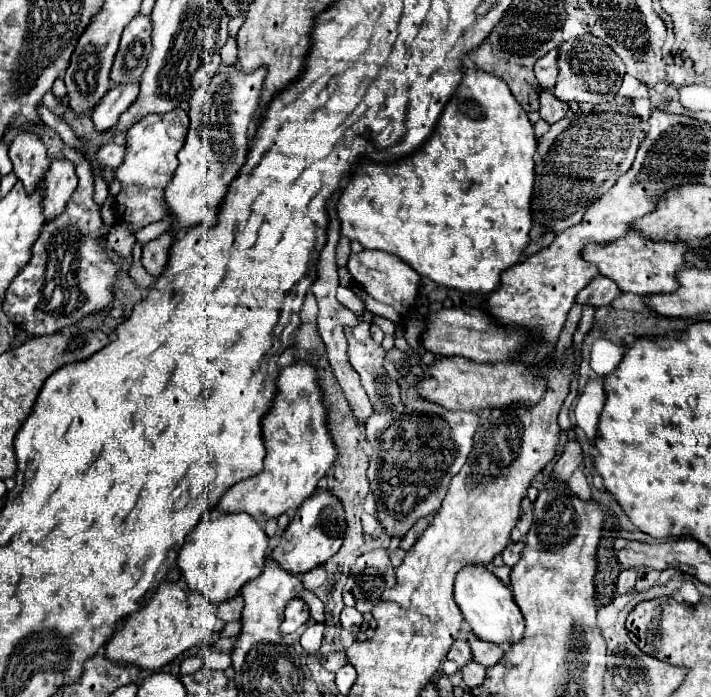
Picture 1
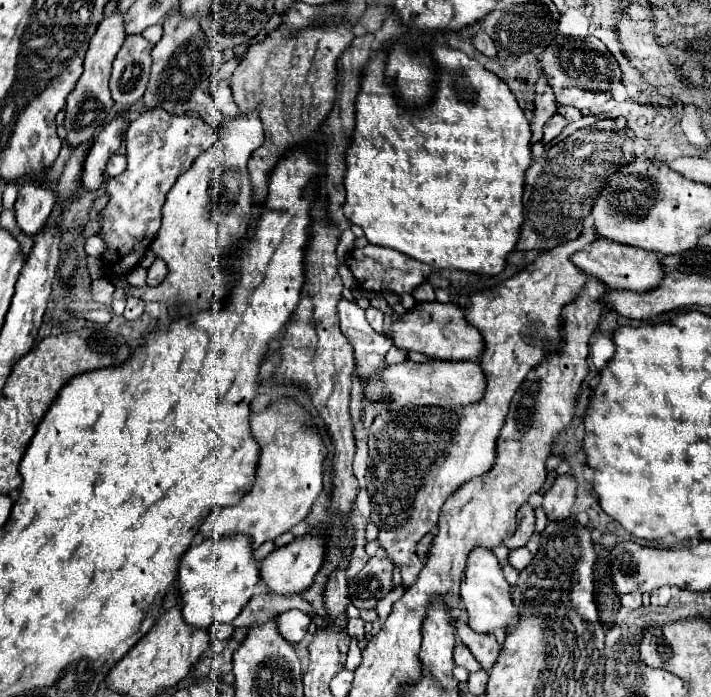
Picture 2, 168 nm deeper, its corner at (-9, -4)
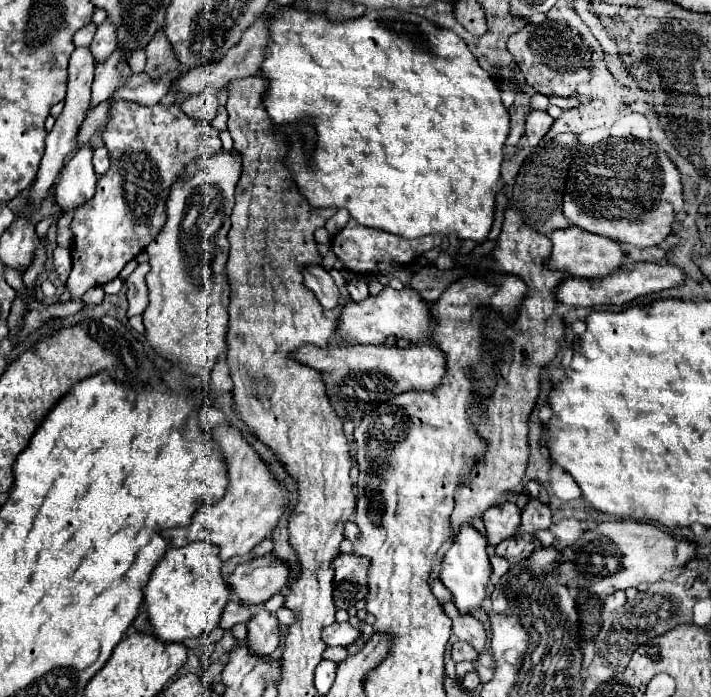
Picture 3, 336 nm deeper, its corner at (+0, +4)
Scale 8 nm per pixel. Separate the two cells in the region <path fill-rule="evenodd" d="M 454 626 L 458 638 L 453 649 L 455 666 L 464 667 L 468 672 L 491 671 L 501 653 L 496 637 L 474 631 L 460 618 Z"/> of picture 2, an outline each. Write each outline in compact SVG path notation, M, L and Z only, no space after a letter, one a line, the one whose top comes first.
M460 618L457 619L454 626L458 641L466 645L484 671L491 671L501 653L501 645L496 637L493 634L474 631L466 621L462 621Z
M456 641L453 649L453 659L455 666L464 667L468 672L476 672L482 669L478 660L467 649L466 645L460 641Z

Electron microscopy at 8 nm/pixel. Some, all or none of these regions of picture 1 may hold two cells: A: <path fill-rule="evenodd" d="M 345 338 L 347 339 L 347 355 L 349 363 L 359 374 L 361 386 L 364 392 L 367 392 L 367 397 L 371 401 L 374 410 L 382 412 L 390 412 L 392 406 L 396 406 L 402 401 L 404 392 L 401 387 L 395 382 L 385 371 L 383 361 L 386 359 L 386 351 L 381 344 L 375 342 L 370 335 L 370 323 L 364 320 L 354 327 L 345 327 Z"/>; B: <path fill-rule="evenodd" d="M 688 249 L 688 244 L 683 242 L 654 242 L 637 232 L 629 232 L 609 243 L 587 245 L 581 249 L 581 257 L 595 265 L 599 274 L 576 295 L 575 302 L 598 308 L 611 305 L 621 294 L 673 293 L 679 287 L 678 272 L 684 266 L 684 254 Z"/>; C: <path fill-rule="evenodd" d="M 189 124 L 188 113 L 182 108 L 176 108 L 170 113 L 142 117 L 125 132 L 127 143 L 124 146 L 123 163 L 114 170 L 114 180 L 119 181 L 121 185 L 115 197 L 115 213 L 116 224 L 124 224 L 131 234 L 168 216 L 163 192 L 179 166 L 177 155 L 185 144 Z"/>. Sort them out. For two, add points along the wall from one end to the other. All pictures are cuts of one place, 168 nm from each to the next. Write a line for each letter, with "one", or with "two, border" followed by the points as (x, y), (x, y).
A: one
B: two, border (599, 274), (607, 276), (622, 293)
C: one

